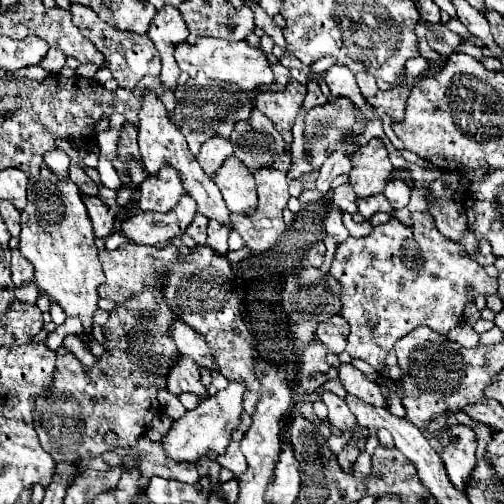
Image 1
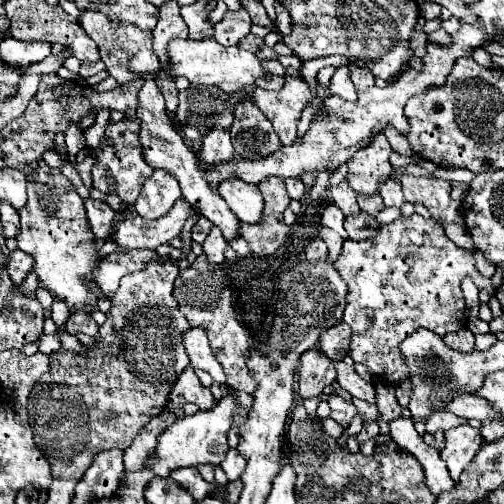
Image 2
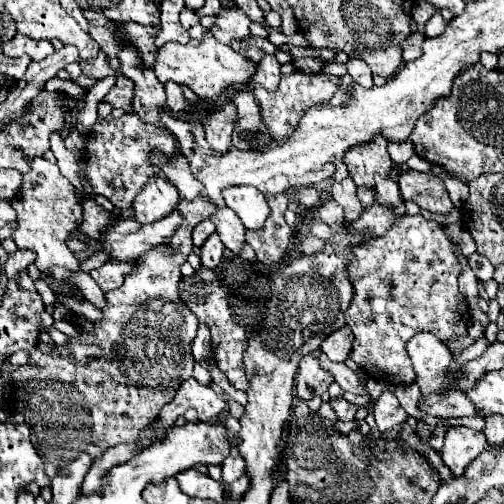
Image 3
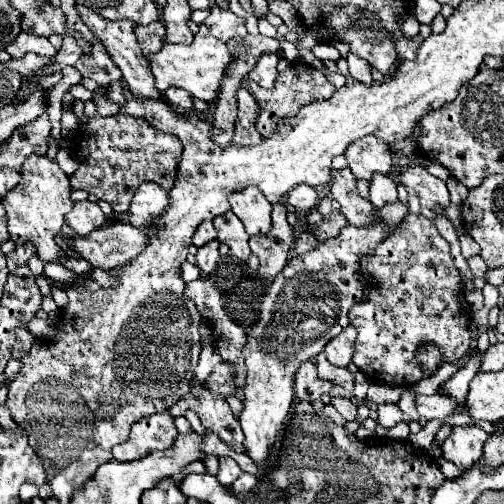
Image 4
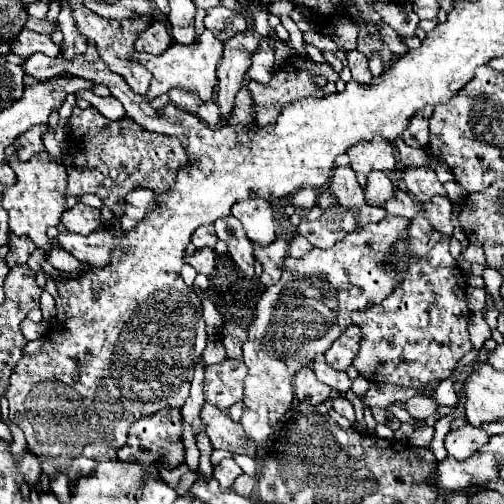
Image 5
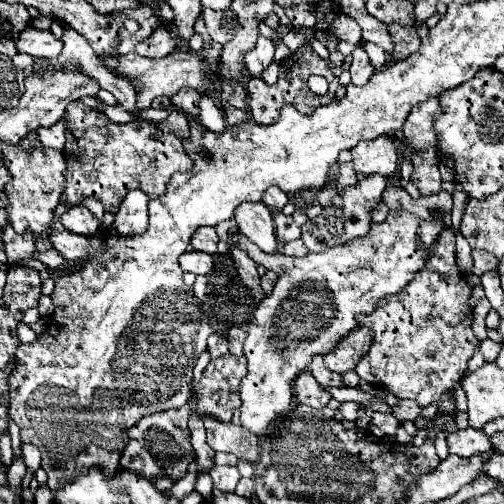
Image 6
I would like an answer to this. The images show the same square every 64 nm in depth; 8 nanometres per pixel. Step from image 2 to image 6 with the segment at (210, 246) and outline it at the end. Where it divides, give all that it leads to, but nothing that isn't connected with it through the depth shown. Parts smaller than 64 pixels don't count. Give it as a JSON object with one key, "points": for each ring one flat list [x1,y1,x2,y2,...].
{"points":[[186,252,180,256,180,268,192,274,208,274,212,270,212,256,204,252]]}

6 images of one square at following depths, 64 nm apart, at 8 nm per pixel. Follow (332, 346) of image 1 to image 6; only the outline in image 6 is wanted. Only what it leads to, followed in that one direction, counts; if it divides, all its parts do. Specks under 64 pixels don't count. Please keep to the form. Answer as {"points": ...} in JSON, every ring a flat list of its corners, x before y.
{"points":[[360,326,358,330,350,332,334,348,334,352,324,356,324,364,332,372,346,374,346,372,354,370,356,364,360,362,360,356,364,356,364,352,368,352,368,344,372,344,372,332,368,332,368,328,364,328,364,326]]}

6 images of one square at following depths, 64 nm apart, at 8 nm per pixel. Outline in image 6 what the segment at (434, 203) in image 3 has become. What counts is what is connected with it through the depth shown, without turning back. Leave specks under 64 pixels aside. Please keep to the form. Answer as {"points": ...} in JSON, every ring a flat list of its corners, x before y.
{"points":[[436,148,430,150,412,150,412,164,414,164,414,172,412,172,412,182,418,184,420,194,422,196,430,196,436,194,440,190,442,178,438,172,438,152]]}

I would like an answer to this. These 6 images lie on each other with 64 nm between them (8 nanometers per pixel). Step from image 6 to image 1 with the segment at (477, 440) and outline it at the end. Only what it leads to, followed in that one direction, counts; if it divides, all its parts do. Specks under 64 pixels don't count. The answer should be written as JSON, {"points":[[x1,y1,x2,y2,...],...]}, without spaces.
{"points":[[452,426,448,430,450,442,442,450,440,458,446,466,446,472,452,480,452,484,462,490,464,480,476,466,476,432,468,426]]}

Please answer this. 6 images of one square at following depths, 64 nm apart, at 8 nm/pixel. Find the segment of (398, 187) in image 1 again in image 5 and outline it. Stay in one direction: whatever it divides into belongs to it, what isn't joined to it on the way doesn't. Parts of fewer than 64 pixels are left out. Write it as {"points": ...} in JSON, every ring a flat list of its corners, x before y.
{"points":[[370,172,366,178,366,186,364,186,364,198,368,204,372,206,384,206,384,202,388,198,392,198,394,192,394,184,390,182,390,178,382,172]]}

